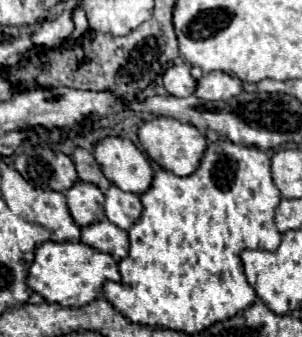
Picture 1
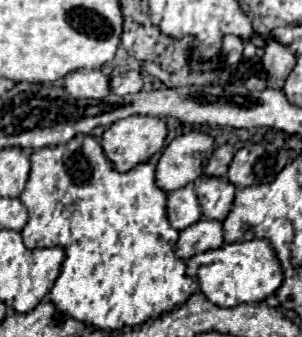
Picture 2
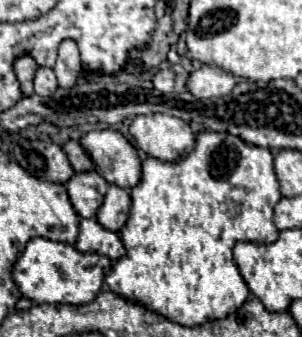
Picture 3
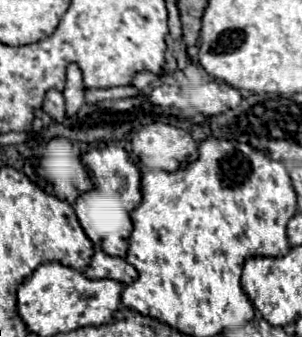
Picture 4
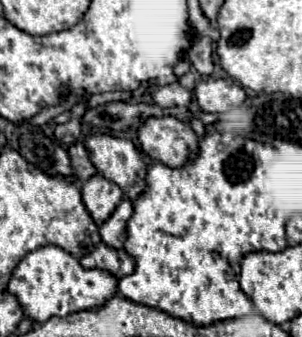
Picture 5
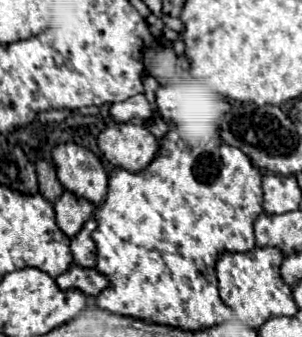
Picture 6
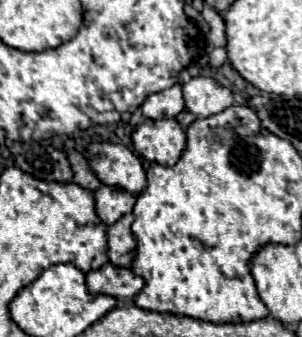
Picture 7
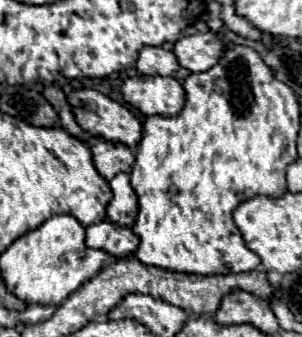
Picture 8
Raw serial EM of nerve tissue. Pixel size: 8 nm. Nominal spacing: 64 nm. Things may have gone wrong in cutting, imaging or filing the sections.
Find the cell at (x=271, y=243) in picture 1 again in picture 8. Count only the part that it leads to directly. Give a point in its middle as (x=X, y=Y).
(x=237, y=131)

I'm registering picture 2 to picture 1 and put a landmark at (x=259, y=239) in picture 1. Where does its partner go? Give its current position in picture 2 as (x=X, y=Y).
(x=42, y=239)

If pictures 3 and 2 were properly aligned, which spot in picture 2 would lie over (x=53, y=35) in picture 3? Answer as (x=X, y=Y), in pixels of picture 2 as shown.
(x=248, y=35)

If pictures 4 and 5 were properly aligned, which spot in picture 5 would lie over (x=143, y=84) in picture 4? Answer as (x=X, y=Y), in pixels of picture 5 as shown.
(x=154, y=84)

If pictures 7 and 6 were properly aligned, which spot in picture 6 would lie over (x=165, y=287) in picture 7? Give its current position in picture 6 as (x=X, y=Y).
(x=130, y=290)

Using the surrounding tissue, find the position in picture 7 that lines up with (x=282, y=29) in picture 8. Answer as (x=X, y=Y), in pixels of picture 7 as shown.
(x=280, y=85)

